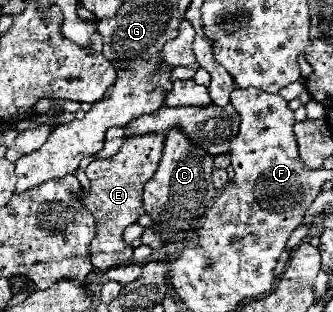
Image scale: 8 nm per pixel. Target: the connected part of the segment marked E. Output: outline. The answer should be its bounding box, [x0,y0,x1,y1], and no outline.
[82,135,164,269]

